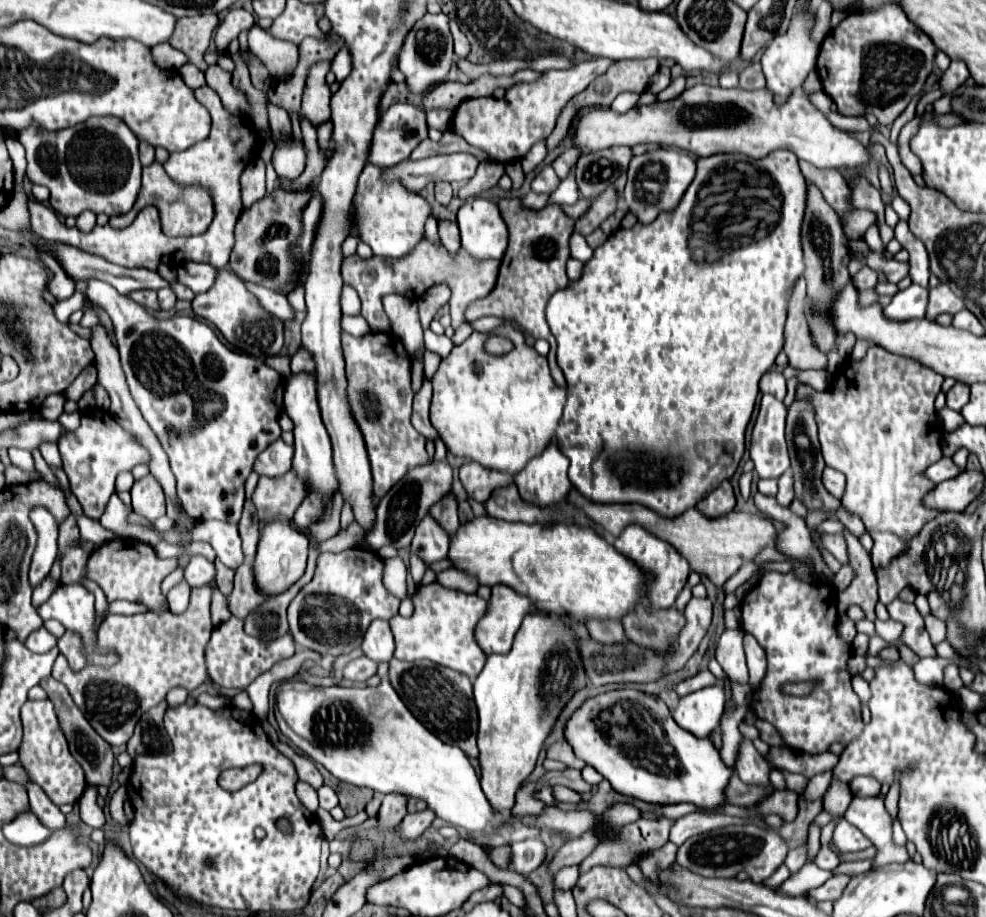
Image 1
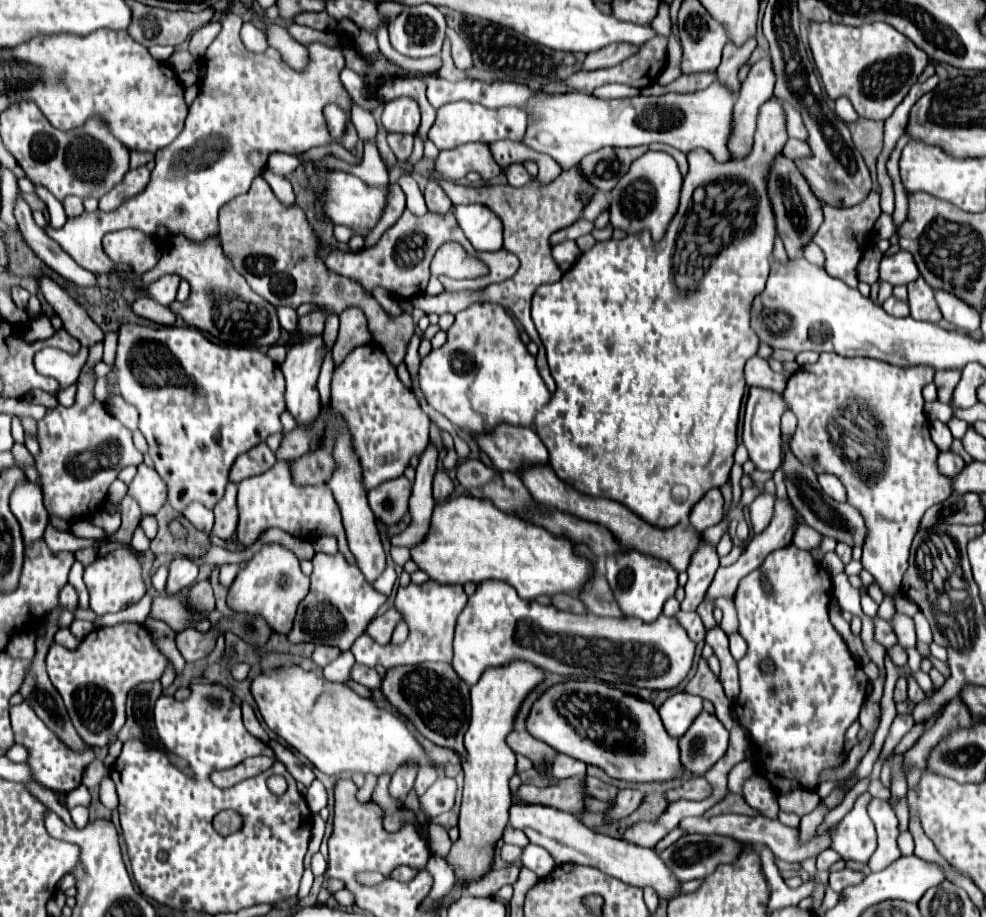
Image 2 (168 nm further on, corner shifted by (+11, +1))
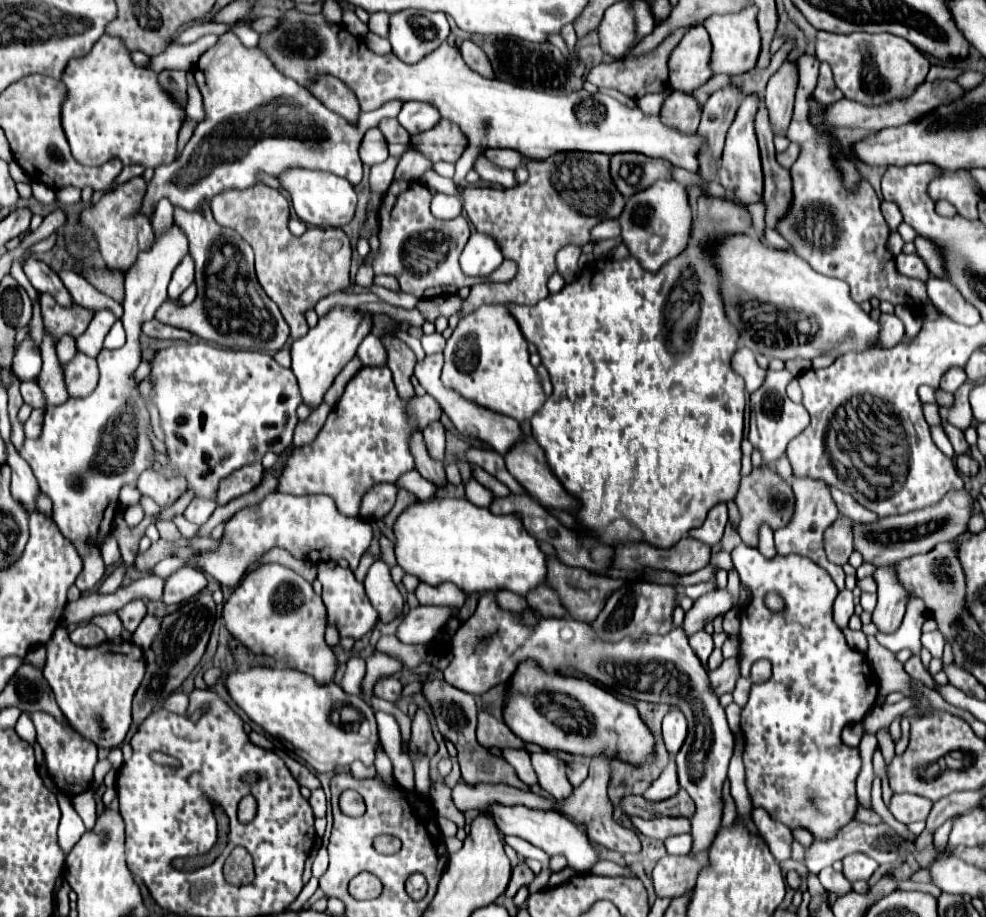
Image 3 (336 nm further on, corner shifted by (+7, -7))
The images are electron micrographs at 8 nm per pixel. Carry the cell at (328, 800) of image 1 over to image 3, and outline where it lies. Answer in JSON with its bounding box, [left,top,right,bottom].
[310,789,326,818]

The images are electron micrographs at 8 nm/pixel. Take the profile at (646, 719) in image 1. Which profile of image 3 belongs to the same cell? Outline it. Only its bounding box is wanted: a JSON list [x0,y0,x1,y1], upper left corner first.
[502,663,654,765]

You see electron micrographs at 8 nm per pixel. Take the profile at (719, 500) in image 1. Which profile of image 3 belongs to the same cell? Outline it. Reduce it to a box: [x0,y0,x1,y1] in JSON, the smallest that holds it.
[688,503,728,547]

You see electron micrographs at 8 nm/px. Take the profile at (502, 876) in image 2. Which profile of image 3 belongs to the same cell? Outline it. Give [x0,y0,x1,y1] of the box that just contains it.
[506,863,534,897]

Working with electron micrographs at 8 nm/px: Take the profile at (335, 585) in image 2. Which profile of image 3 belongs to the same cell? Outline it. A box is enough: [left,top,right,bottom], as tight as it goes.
[318,563,378,639]

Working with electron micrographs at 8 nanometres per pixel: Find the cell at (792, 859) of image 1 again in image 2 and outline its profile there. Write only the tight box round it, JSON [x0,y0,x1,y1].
[798,805,826,841]

